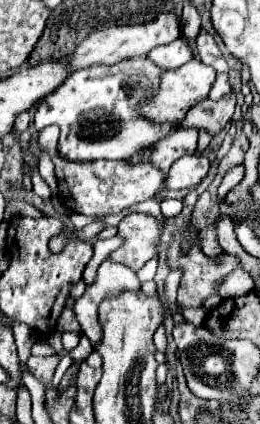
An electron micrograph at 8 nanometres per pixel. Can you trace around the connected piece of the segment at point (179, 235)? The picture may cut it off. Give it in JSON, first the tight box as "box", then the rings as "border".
{"box":[167,219,243,309],"border":[[[189,219],[183,227],[179,227],[175,233],[173,233],[173,241],[169,245],[169,251],[167,251],[167,263],[171,269],[179,269],[183,275],[181,275],[181,283],[179,283],[179,293],[177,293],[177,303],[179,303],[179,309],[199,309],[203,307],[203,301],[211,295],[217,295],[217,287],[221,285],[221,281],[225,279],[225,275],[229,275],[231,271],[243,267],[243,263],[235,257],[235,255],[229,255],[229,253],[221,253],[217,257],[209,257],[203,253],[203,249],[199,247],[199,243],[195,243],[189,251],[183,253],[181,249],[181,243],[183,239],[187,239],[189,233],[195,233],[197,235],[197,241],[199,241],[199,227]]]}

